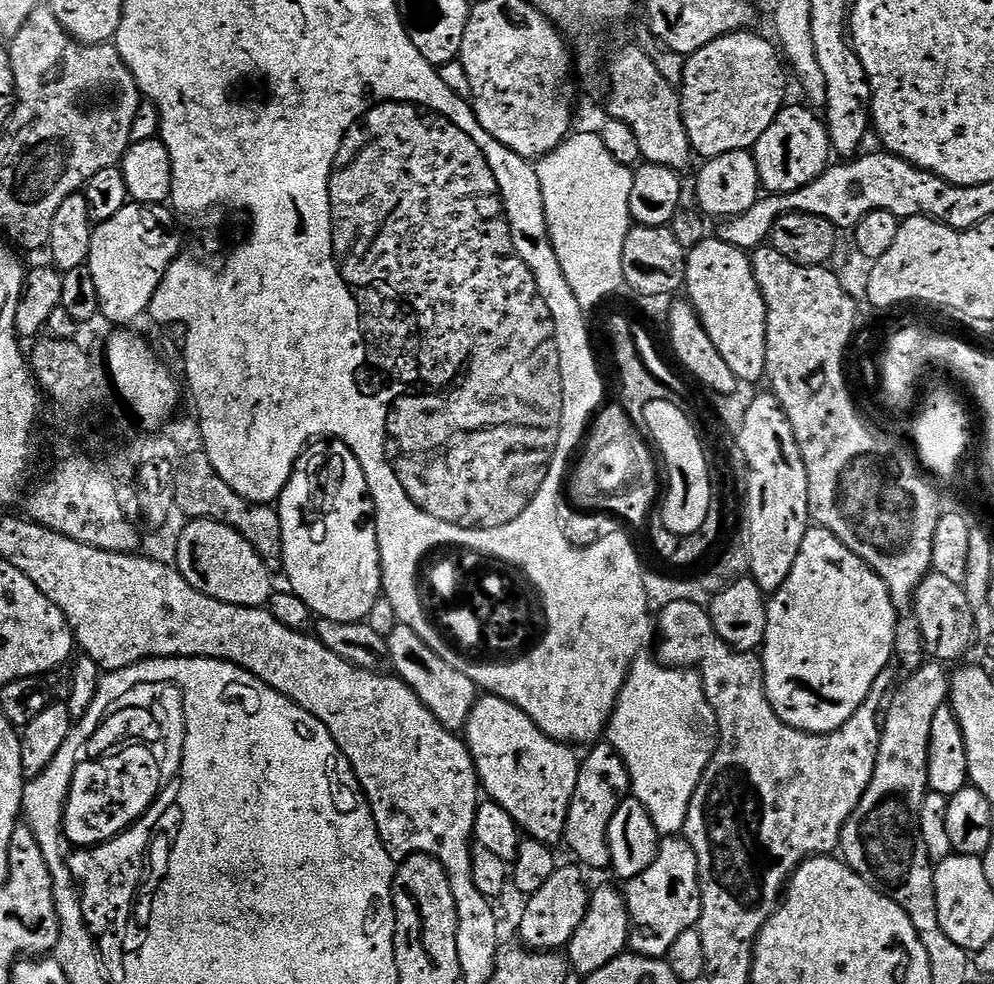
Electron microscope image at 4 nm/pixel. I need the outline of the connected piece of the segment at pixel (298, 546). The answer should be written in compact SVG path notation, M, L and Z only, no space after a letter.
M340 440L309 444L297 460L286 486L280 491L278 511L284 547L282 572L288 575L287 587L302 598L310 612L321 620L367 621L381 599L384 571L380 569L374 502L368 495L366 478L358 458L354 458L352 451Z

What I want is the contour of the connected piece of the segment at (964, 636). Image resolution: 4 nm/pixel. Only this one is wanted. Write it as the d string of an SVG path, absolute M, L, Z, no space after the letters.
M934 570L929 572L927 578L921 582L916 591L914 601L914 624L920 629L923 647L929 657L940 662L948 660L963 661L972 639L978 636L976 631L976 619L970 610L970 602L964 593L963 584L950 582L950 578L942 578Z

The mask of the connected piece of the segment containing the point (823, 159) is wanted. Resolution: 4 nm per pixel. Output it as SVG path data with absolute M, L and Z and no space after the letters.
M803 103L780 109L772 125L758 138L754 149L763 191L768 194L793 192L818 178L827 170L834 153L828 137L828 126L811 107Z

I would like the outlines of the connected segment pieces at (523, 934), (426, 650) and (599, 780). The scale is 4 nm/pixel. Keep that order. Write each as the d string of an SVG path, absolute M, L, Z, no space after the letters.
M557 867L556 872L550 874L546 886L542 886L542 890L538 890L533 896L527 897L525 904L528 905L520 916L519 943L523 947L541 952L563 949L571 942L578 926L582 926L582 918L586 918L588 913L590 888L584 885L585 873L579 867L576 868Z
M393 623L392 632L386 639L395 675L412 687L414 694L418 694L421 702L434 714L434 718L438 718L438 722L442 722L442 726L446 726L446 730L463 733L478 699L476 683L466 678L462 670L454 670L454 666L442 662L442 658L438 658L438 654L434 654L434 650L430 650L430 646L410 630L410 626Z
M607 742L593 743L587 752L588 757L585 755L580 761L578 782L568 807L563 843L568 844L569 850L581 860L579 863L585 869L607 869L610 865L608 831L618 806L629 795L628 771L618 750L614 750Z

